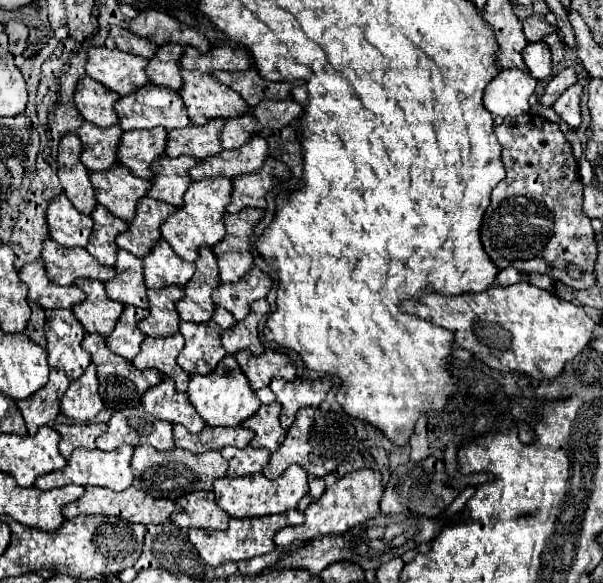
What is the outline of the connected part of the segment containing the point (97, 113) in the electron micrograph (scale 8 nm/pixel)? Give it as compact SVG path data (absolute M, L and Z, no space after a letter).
M84 76L78 82L76 94L74 94L76 108L80 110L84 120L88 120L100 128L110 128L110 126L118 124L118 116L114 110L114 104L118 98L120 96L116 92L108 90L106 86L92 80L90 76Z

